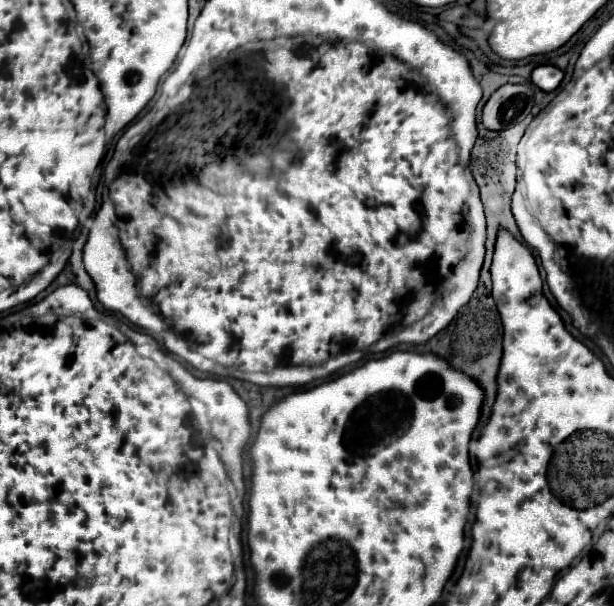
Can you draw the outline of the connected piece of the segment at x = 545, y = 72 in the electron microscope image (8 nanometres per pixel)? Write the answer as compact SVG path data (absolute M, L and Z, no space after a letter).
M539 65L531 73L531 81L545 93L555 91L563 81L563 71L553 65Z

